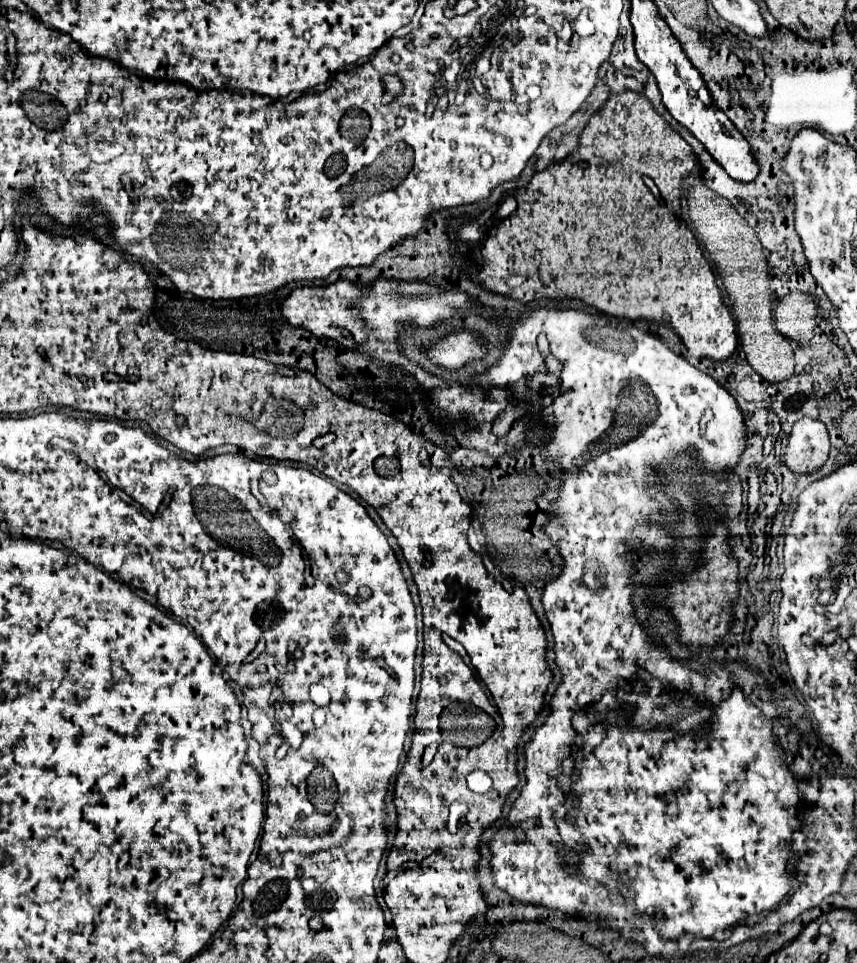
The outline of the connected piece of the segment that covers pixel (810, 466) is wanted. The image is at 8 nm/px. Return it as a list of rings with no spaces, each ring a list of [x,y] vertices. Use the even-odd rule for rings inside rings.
[[[800,419],[794,423],[788,447],[786,447],[786,465],[798,473],[814,473],[818,471],[830,453],[828,431],[822,421],[816,419]]]

